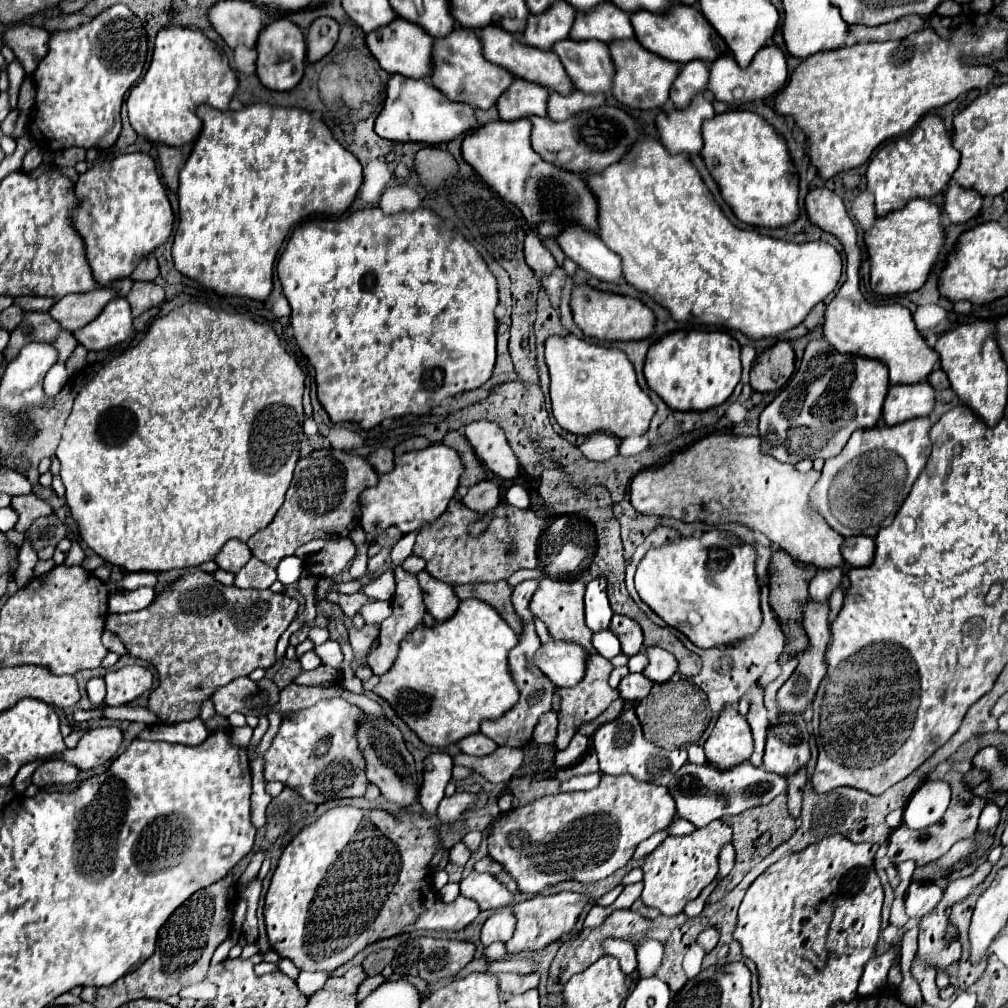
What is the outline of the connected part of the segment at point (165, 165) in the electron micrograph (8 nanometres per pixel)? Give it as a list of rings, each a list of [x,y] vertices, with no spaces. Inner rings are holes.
[[[159,145],[159,165],[161,165],[161,173],[163,173],[163,179],[165,179],[165,183],[167,183],[167,187],[171,191],[177,191],[179,171],[185,165],[189,153],[191,153],[191,145],[183,145],[183,147]]]

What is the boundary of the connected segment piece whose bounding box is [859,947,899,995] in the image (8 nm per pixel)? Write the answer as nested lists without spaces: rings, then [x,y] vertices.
[[[893,947],[881,957],[871,959],[869,965],[865,965],[863,977],[859,979],[859,995],[873,995],[873,991],[879,991],[885,985],[887,973],[893,961],[897,959],[897,955],[899,955],[899,947]]]

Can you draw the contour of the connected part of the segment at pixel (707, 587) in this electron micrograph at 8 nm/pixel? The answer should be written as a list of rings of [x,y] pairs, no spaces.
[[[709,531],[701,537],[683,537],[659,549],[651,549],[637,567],[635,587],[639,597],[669,625],[689,637],[701,649],[717,645],[731,645],[753,635],[761,625],[759,585],[755,577],[755,551],[741,541],[721,533]]]

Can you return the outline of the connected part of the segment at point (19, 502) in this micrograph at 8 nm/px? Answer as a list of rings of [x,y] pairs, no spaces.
[[[33,493],[11,497],[11,507],[19,513],[19,519],[14,529],[21,533],[25,533],[37,517],[49,515],[53,511],[45,501],[41,501]]]

